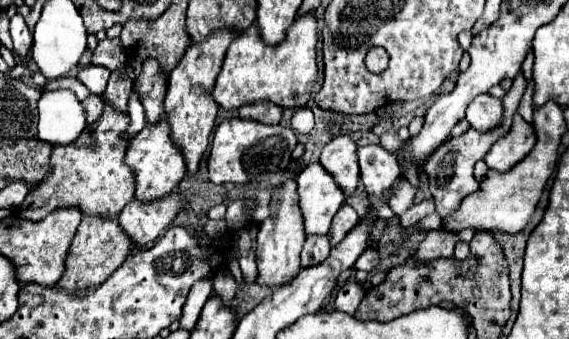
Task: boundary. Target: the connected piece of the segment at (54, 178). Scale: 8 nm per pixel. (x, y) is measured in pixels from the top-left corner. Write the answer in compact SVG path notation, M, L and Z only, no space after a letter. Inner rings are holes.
M102 97L102 115L96 123L90 123L84 127L84 131L80 133L80 137L70 143L70 145L54 145L52 147L52 155L50 155L50 173L42 179L42 183L38 183L38 187L34 191L30 191L24 199L24 203L16 209L16 215L20 219L44 219L50 211L54 211L54 207L62 207L66 203L108 203L108 217L114 217L116 213L120 213L124 209L126 203L130 203L134 199L134 171L132 167L128 167L124 163L126 157L126 147L128 147L128 139L126 135L126 127L130 125L130 115L124 111L118 111L116 107L112 107L104 97Z

